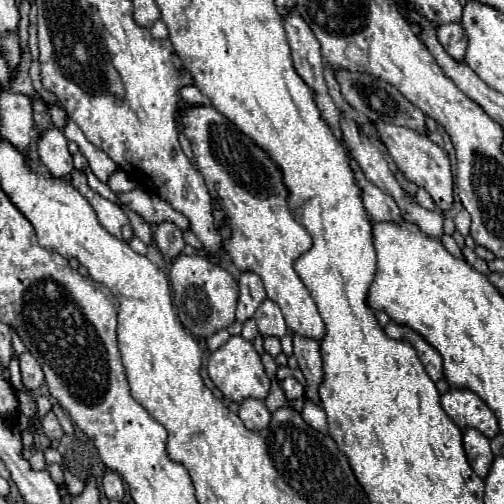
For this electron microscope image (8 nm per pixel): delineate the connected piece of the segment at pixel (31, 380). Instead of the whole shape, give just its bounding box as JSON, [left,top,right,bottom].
[20,352,44,390]

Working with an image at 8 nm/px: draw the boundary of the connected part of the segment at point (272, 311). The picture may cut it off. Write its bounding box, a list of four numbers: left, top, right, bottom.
[254,298,288,338]

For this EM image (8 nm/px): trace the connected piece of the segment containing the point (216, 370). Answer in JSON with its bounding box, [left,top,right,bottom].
[206,336,270,404]

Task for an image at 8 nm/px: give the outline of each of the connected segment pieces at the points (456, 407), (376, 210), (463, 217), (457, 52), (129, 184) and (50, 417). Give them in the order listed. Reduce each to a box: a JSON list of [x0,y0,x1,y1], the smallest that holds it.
[[442,388,500,438],[350,156,400,222],[454,210,470,236],[436,22,466,60],[108,170,134,192],[42,412,64,440]]

